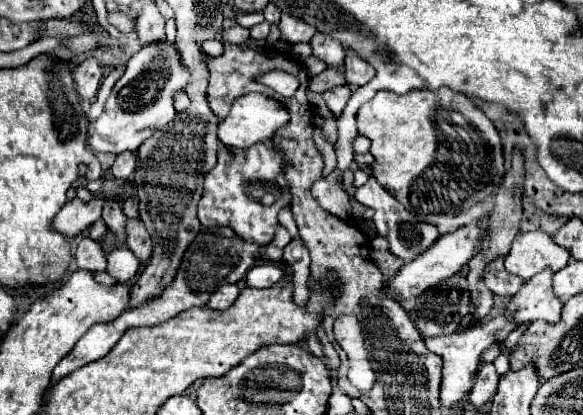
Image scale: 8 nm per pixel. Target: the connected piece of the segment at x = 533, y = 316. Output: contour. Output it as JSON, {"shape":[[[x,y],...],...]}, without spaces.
{"shape":[[[544,270],[536,274],[534,278],[526,280],[522,290],[510,298],[506,306],[506,316],[514,320],[516,326],[530,324],[534,320],[544,320],[544,322],[558,322],[560,320],[560,310],[562,302],[554,296],[552,292],[552,276],[554,272]]]}

